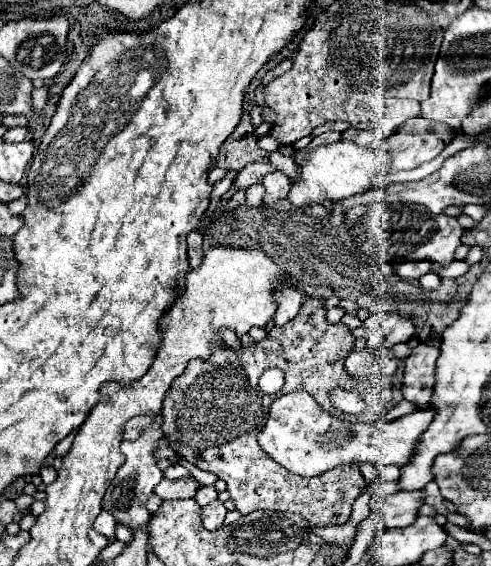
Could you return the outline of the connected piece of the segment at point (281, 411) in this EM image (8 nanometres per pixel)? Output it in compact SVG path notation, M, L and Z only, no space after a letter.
M294 391L274 399L270 417L258 433L260 447L282 467L302 477L322 475L344 463L378 463L378 465L406 465L414 455L414 445L434 419L432 409L418 409L396 421L350 423L324 411L306 391Z

